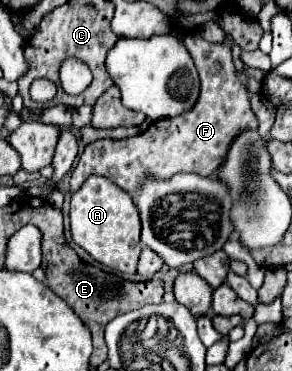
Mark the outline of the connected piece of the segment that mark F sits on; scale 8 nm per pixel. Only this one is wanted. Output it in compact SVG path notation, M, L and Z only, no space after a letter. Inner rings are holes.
M188 33L184 45L190 51L200 75L200 95L194 107L182 115L154 121L146 131L130 139L100 139L86 145L72 171L70 191L78 191L90 175L108 177L128 193L140 193L148 177L156 181L168 181L176 173L210 177L224 161L232 137L236 137L236 133L244 127L258 127L256 115L250 109L248 91L236 77L230 51L232 43L234 39L230 33L226 33L222 43L208 43L198 33Z

